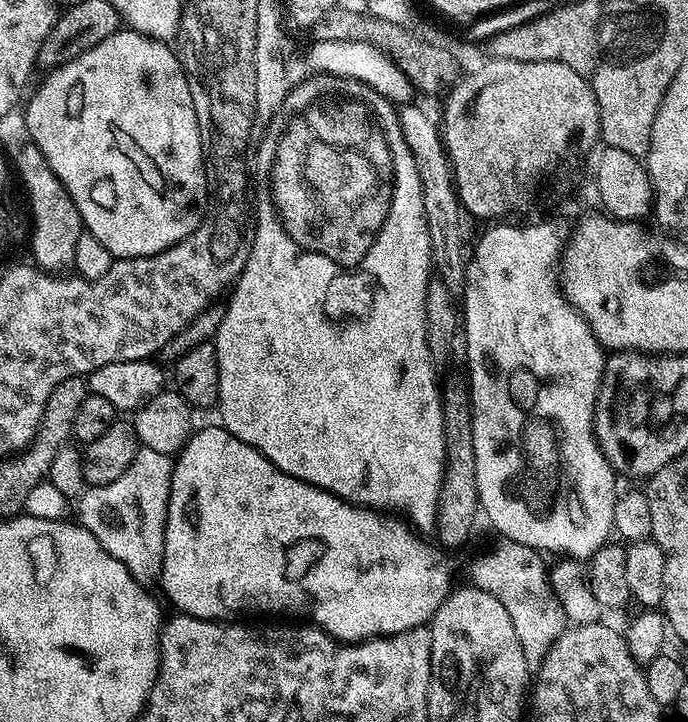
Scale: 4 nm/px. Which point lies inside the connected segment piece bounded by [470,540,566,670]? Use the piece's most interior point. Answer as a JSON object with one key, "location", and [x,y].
{"location":[514,573]}

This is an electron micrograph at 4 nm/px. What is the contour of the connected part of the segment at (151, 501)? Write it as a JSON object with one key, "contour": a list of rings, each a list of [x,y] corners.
{"contour":[[[141,447],[134,462],[130,462],[130,470],[126,470],[126,474],[122,474],[122,478],[118,478],[106,486],[85,487],[84,493],[78,498],[78,504],[80,504],[79,523],[83,524],[86,530],[90,530],[90,534],[94,534],[94,538],[98,538],[98,542],[102,542],[104,549],[114,558],[118,558],[118,562],[122,562],[126,566],[126,570],[132,572],[136,581],[145,586],[155,585],[160,579],[164,561],[164,527],[168,513],[168,495],[172,485],[173,463],[173,457],[158,454],[158,450]]]}

